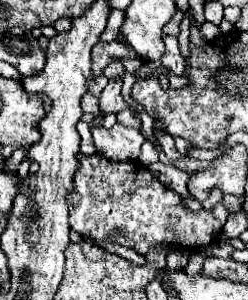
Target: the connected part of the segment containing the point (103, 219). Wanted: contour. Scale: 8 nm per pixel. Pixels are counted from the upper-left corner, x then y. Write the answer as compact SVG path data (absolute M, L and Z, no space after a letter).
M80 155L80 167L74 177L74 189L68 193L70 227L84 239L96 243L114 243L146 255L156 245L202 249L216 241L228 211L218 203L212 211L190 211L180 205L174 189L160 185L140 161L112 163L104 155Z

